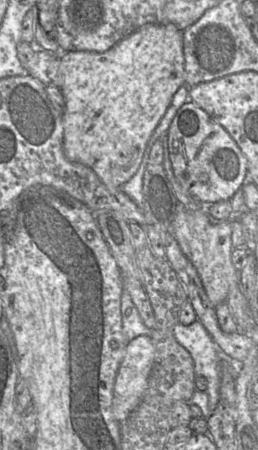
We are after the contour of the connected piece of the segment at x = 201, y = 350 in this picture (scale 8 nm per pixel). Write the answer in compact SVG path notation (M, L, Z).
M199 320L190 325L178 323L173 334L191 355L194 362L196 376L207 380L205 392L208 395L208 407L214 411L219 402L220 374L219 374L219 349Z

